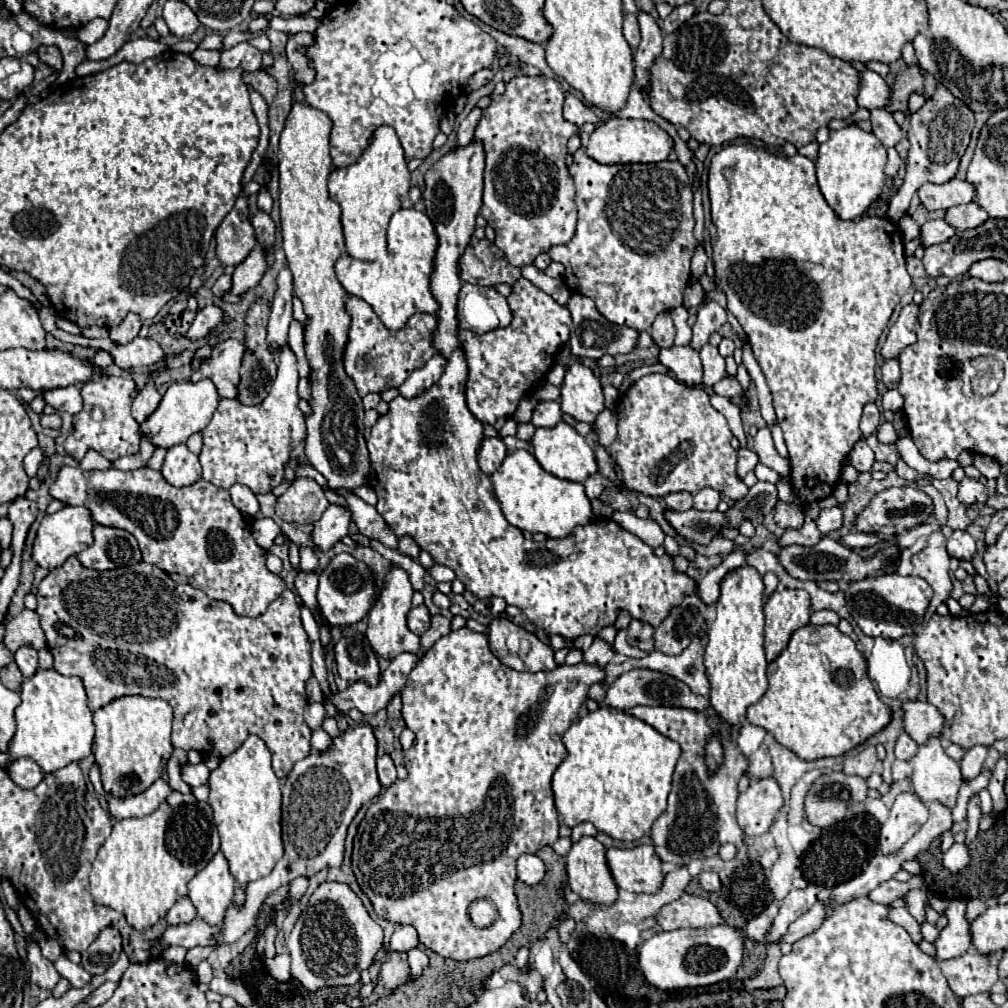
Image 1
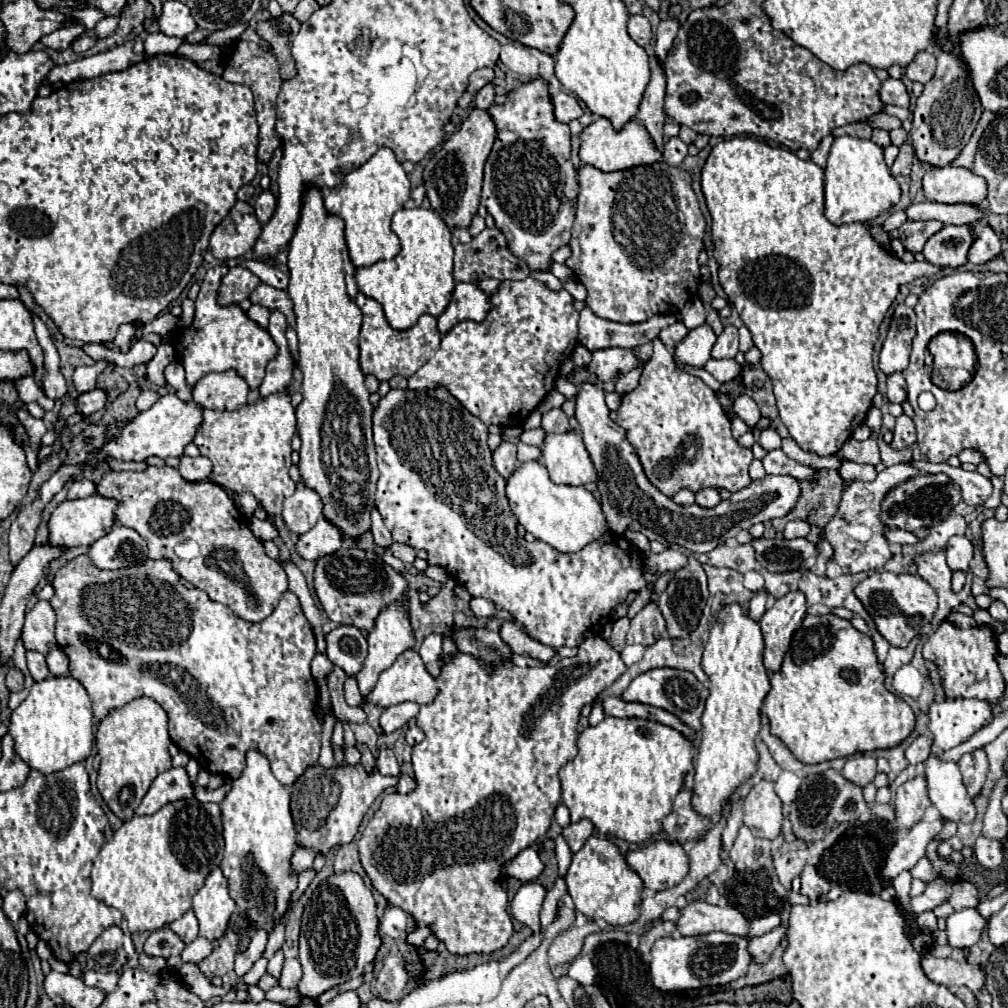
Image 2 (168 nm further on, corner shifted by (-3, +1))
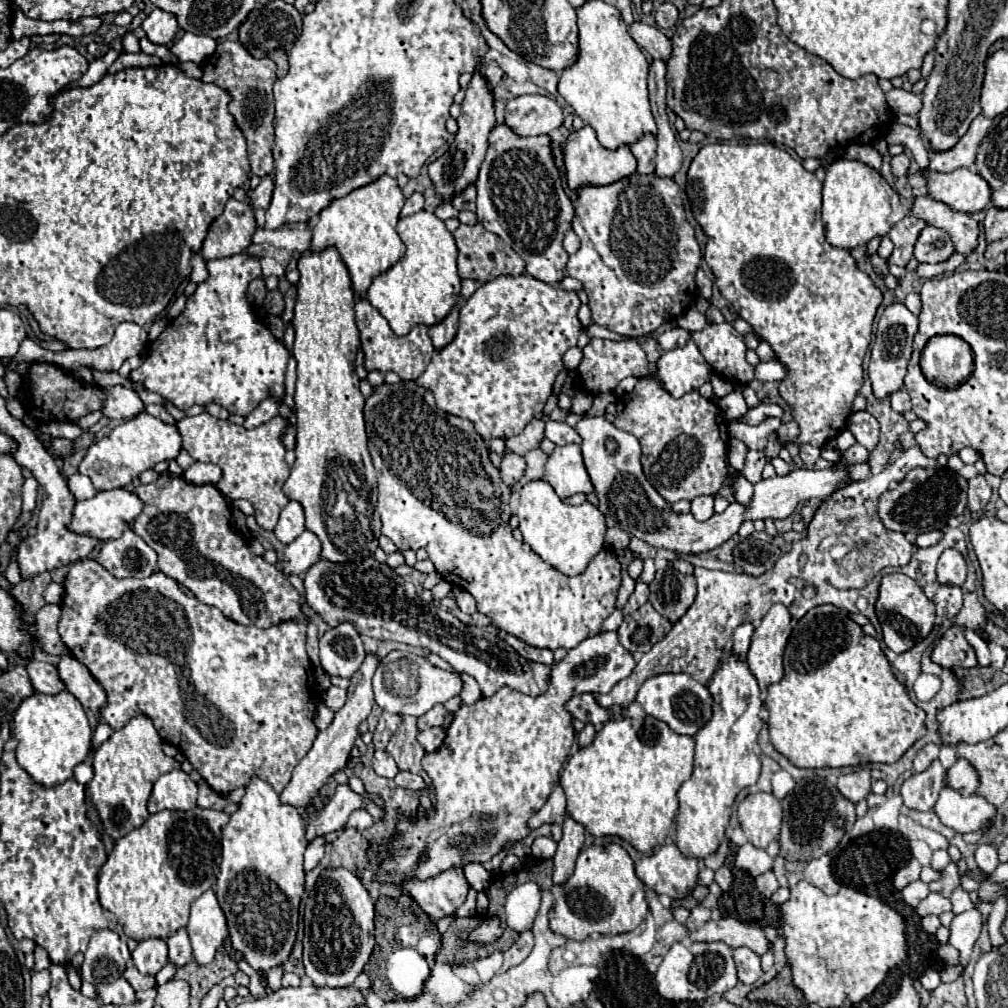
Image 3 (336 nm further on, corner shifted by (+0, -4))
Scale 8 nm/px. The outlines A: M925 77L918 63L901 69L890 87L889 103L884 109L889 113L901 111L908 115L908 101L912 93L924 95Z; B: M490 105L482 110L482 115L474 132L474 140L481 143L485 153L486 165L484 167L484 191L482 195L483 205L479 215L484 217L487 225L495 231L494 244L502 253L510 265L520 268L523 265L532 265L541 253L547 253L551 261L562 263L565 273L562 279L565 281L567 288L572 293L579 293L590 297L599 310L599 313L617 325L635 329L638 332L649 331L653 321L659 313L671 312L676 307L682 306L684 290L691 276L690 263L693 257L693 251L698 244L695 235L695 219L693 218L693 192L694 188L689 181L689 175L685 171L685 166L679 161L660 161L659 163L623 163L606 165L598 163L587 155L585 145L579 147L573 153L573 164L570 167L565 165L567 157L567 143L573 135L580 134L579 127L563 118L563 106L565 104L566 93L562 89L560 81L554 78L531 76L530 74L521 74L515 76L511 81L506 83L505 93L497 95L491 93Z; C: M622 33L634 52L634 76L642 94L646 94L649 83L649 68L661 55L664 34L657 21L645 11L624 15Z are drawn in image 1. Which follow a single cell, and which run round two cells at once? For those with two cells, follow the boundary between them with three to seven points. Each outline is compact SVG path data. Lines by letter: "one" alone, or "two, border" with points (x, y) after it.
A: one
B: two, border (568, 167), (575, 188), (577, 219), (574, 233), (566, 242), (555, 244), (546, 252)
C: two, border (637, 14), (640, 38), (633, 51)

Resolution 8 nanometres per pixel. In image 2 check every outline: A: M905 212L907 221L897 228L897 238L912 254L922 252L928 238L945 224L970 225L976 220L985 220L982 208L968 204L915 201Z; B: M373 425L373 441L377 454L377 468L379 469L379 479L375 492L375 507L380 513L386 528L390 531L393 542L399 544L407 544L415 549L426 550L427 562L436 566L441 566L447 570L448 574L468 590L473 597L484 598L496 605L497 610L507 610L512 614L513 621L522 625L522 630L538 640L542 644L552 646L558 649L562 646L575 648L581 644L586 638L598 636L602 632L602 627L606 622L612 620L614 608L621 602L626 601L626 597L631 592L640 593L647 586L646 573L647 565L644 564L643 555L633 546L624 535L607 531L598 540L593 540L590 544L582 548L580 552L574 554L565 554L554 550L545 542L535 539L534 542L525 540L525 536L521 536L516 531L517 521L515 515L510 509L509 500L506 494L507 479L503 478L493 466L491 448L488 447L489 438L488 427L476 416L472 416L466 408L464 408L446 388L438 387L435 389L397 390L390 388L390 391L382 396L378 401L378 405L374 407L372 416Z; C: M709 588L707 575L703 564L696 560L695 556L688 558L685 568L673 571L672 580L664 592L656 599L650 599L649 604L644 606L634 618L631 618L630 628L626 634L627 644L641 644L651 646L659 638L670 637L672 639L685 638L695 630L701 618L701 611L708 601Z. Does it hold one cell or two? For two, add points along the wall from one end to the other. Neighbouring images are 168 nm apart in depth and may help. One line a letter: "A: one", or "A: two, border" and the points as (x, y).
A: two, border (907, 220), (937, 219), (944, 225)
B: one
C: two, border (656, 599), (656, 605), (665, 622), (667, 636)

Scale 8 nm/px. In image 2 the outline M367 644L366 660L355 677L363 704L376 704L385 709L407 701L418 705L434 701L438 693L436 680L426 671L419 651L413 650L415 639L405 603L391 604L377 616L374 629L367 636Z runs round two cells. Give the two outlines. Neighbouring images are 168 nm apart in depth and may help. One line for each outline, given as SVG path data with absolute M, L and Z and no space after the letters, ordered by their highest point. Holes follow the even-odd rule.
M396 602L391 604L377 616L374 629L369 631L369 636L367 636L367 644L368 652L366 660L364 660L362 669L355 677L363 704L367 703L366 697L368 697L368 693L372 692L374 686L376 686L379 674L385 668L390 668L392 663L396 661L396 657L404 652L404 650L413 649L415 639L412 625L410 624L409 609L407 609L405 603Z
M409 649L404 650L404 652L396 657L396 661L392 663L390 668L385 668L385 670L379 674L376 686L374 686L372 692L368 693L366 699L367 703L376 704L376 706L381 706L382 709L385 709L389 706L407 701L416 702L418 705L430 704L434 701L434 698L436 698L437 693L438 688L435 677L426 671L424 661L420 658L419 651Z

